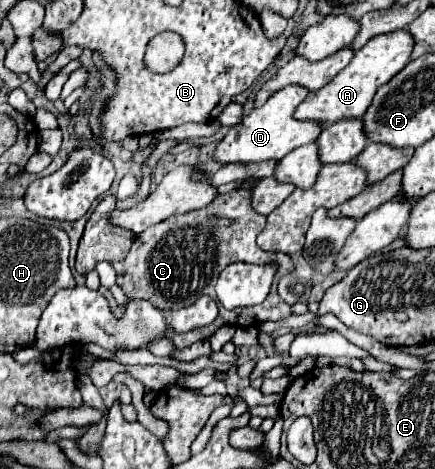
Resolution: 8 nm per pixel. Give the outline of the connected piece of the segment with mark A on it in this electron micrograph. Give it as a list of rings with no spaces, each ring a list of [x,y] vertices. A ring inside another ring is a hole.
[[[400,29],[400,31],[394,31],[394,33],[386,33],[386,35],[378,35],[378,37],[370,39],[362,49],[358,49],[354,53],[352,61],[328,85],[324,85],[322,89],[310,93],[298,105],[294,117],[296,119],[312,119],[312,121],[318,121],[318,123],[334,123],[338,119],[350,119],[350,117],[358,117],[360,119],[360,117],[364,117],[366,109],[370,107],[370,101],[372,101],[374,93],[378,91],[378,87],[386,85],[396,73],[400,73],[400,69],[404,69],[412,61],[412,57],[410,57],[412,49],[414,49],[414,37],[410,37],[410,33],[406,33],[406,29]]]

